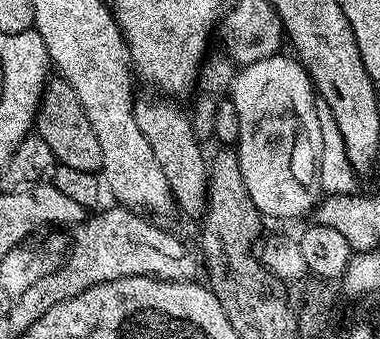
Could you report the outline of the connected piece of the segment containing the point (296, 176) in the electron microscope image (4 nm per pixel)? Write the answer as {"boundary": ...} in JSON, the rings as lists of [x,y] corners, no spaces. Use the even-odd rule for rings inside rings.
{"boundary":[[[279,53],[242,67],[234,76],[232,88],[232,101],[240,117],[240,137],[236,144],[240,173],[244,173],[244,185],[248,185],[248,197],[252,197],[252,205],[256,205],[263,217],[270,218],[271,215],[274,219],[309,216],[318,206],[324,191],[326,146],[322,140],[322,122],[318,116],[319,100],[305,67],[297,58],[287,55]]]}

